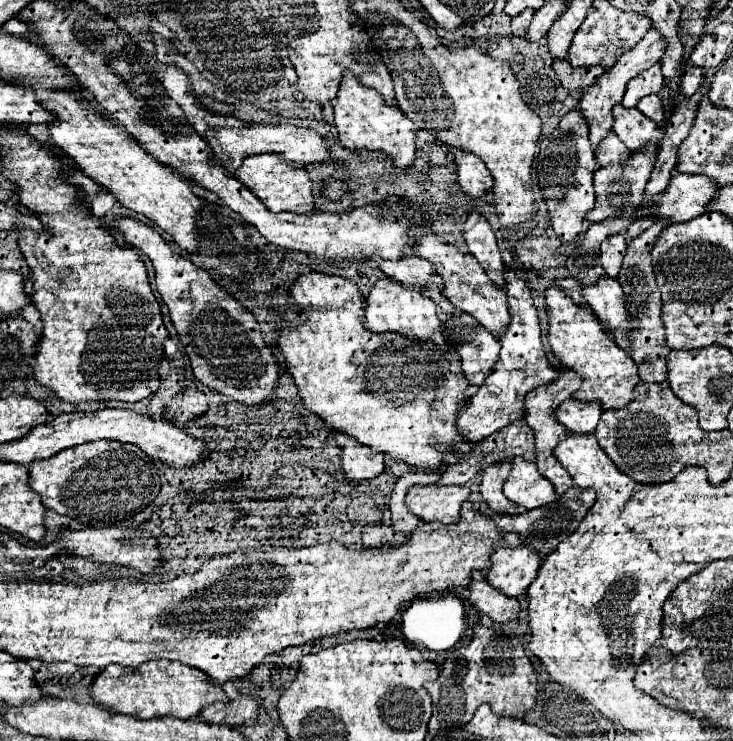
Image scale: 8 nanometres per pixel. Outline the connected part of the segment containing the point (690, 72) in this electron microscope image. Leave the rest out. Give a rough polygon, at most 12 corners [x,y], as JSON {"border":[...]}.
{"border":[[687,67],[681,93],[691,97],[703,81],[701,67]]}

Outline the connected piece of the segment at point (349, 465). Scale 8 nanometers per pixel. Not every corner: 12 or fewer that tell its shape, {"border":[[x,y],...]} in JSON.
{"border":[[347,439],[343,471],[355,481],[383,473],[385,455]]}

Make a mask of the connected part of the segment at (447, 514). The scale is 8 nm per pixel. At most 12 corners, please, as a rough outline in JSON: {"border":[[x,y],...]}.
{"border":[[411,487],[405,503],[425,523],[457,523],[469,489]]}

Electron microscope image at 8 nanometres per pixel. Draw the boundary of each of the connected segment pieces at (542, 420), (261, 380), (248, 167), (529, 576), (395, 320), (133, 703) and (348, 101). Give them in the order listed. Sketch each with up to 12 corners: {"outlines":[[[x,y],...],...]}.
{"outlines":[[[575,371],[525,397],[525,421],[535,431],[537,469],[563,495],[571,475],[553,455],[569,435],[553,413],[579,389]],[[119,219],[203,385],[245,405],[277,387],[255,317],[153,227]],[[253,155],[235,177],[273,213],[313,211],[311,179],[277,155]],[[521,545],[497,549],[487,581],[519,597],[537,577],[541,557]],[[381,279],[365,307],[365,327],[413,341],[447,343],[435,303]],[[165,659],[109,665],[91,695],[115,713],[191,719],[229,701],[205,673]],[[343,73],[333,101],[339,143],[415,163],[417,127]]]}

